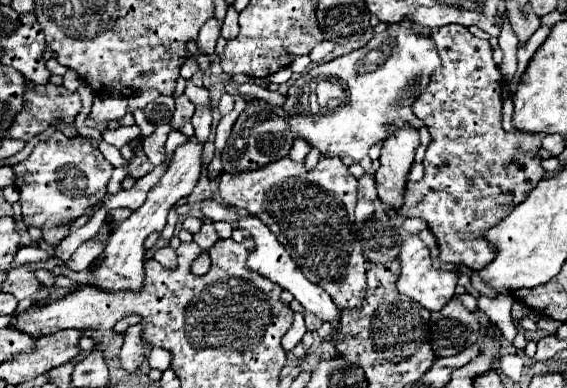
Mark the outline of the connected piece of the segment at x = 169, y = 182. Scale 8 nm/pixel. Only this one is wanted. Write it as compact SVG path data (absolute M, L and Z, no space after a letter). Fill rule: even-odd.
M193 137L187 139L187 143L179 145L169 169L165 171L165 175L161 177L161 181L149 191L147 201L123 223L115 225L111 231L111 237L107 241L104 251L95 259L95 265L89 271L83 273L75 273L71 269L67 269L67 265L63 261L59 261L57 257L51 257L49 263L39 263L39 265L31 265L33 269L47 269L55 275L65 275L69 279L73 279L75 283L81 285L93 285L93 287L101 287L105 291L141 291L143 283L145 283L145 247L143 241L147 239L147 235L151 233L161 233L165 223L167 223L167 213L169 209L183 197L191 195L191 191L195 189L199 177L201 177L201 157L203 157L203 143L195 141ZM101 271L105 271L105 279L101 279Z

